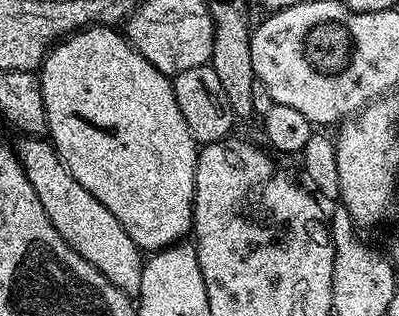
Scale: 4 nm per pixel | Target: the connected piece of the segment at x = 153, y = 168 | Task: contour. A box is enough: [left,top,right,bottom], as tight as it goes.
[37,26,199,251]

